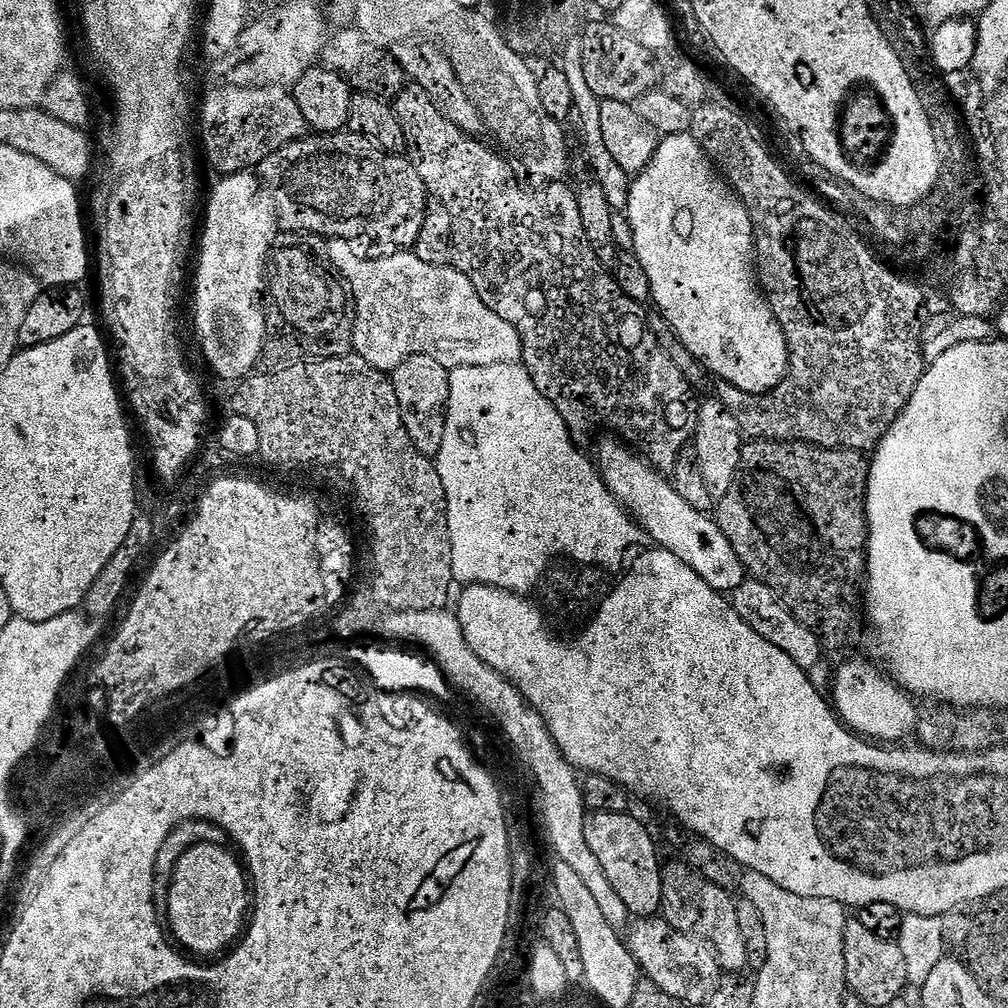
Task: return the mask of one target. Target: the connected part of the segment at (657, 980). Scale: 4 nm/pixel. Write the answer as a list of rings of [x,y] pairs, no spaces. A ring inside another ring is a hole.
[[[636,918],[631,924],[626,945],[639,964],[639,971],[645,977],[648,975],[655,987],[684,1001],[685,1005],[703,1005],[717,988],[722,975],[715,955],[701,941],[672,928],[663,918]]]

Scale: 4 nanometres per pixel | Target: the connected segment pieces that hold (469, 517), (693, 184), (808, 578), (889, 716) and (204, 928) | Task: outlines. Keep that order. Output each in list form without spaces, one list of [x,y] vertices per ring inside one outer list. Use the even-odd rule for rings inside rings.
[[[523,363],[453,368],[449,371],[448,381],[450,390],[448,391],[448,407],[444,413],[444,433],[440,449],[435,454],[434,463],[444,491],[448,553],[452,559],[453,581],[464,580],[463,582],[468,584],[488,584],[495,588],[507,588],[517,594],[525,594],[530,585],[543,572],[549,571],[550,564],[548,562],[553,556],[570,556],[577,565],[586,558],[598,562],[614,562],[616,551],[614,540],[612,544],[613,525],[609,523],[605,528],[592,528],[592,520],[600,520],[600,512],[604,508],[600,505],[600,500],[605,499],[611,503],[612,495],[608,492],[608,487],[605,486],[601,476],[597,480],[584,480],[584,464],[589,457],[576,449],[576,444],[572,441],[575,440],[573,433],[569,432],[566,424],[562,422],[558,410],[554,410],[551,402],[534,386],[528,369],[524,367]]]
[[[691,131],[673,136],[665,136],[656,148],[651,162],[640,172],[635,173],[628,191],[628,207],[626,215],[630,230],[633,232],[631,251],[636,253],[638,262],[642,262],[642,270],[646,270],[646,278],[650,278],[652,291],[651,303],[656,303],[664,311],[664,320],[672,327],[674,335],[680,339],[680,344],[705,368],[713,372],[725,385],[749,392],[755,396],[762,396],[765,392],[772,392],[784,380],[788,372],[788,339],[782,334],[782,326],[774,318],[772,307],[768,305],[768,297],[762,291],[758,279],[758,261],[756,259],[756,234],[752,230],[752,219],[741,202],[731,184],[720,175],[715,164],[702,150],[702,146],[693,138]]]
[[[795,440],[748,442],[740,451],[740,465],[738,474],[734,474],[734,486],[726,490],[726,494],[714,508],[716,525],[722,530],[722,534],[726,534],[734,554],[738,554],[742,562],[745,573],[767,586],[799,624],[804,624],[812,631],[813,636],[820,637],[825,649],[846,647],[852,631],[856,628],[856,619],[861,619],[862,616],[862,585],[866,580],[868,566],[868,516],[864,513],[864,500],[868,496],[868,465],[865,453],[849,448],[819,448],[817,444],[802,444]]]
[[[867,659],[848,660],[835,669],[830,703],[839,719],[851,731],[874,742],[904,742],[918,727],[913,697]]]
[[[200,843],[191,846],[175,866],[169,888],[169,918],[166,921],[171,935],[186,948],[189,953],[202,958],[210,958],[227,951],[240,937],[246,926],[250,910],[250,884],[241,864],[223,845]]]

